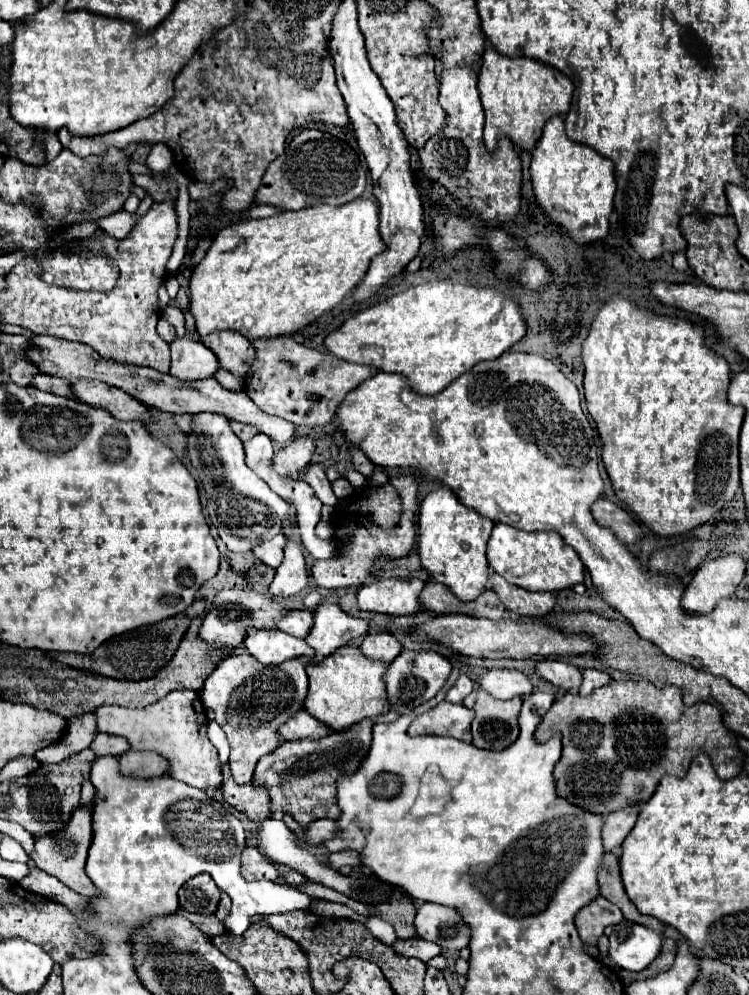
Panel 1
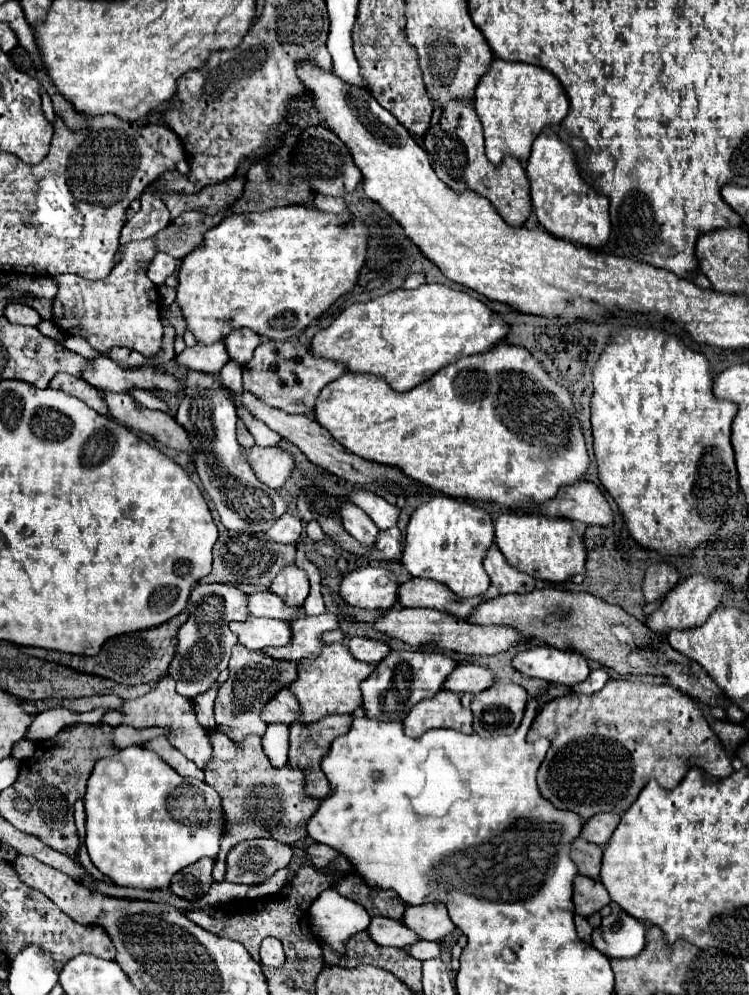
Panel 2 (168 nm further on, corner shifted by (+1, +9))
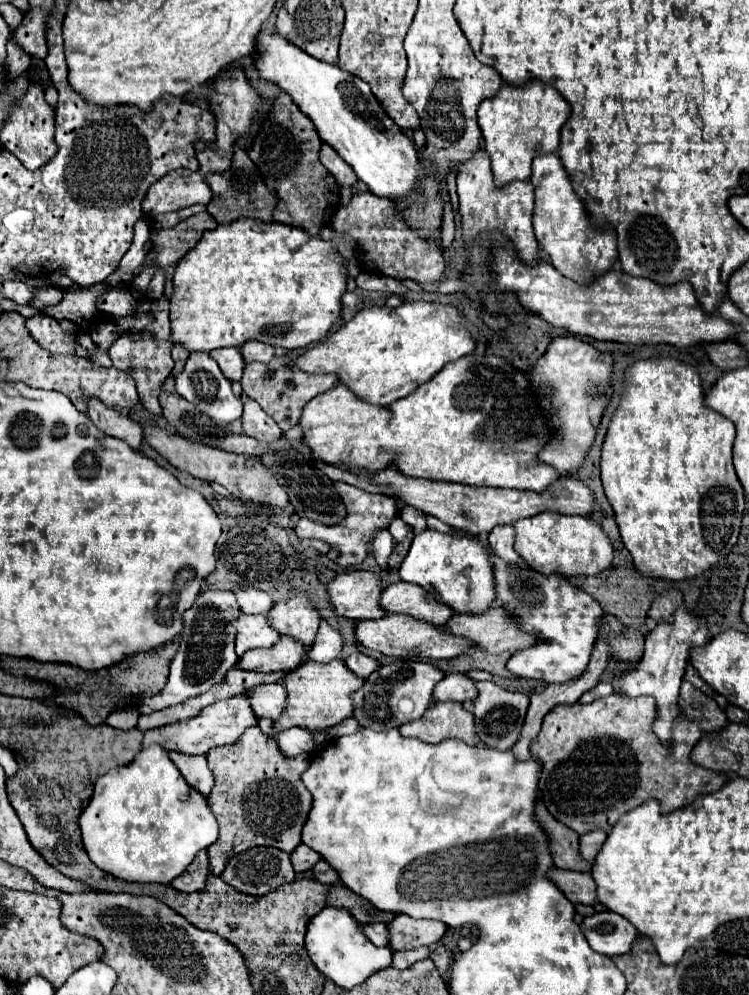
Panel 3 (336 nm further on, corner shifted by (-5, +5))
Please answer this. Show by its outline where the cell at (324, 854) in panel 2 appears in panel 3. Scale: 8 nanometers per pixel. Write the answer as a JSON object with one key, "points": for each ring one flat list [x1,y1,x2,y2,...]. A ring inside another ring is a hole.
{"points":[[297,845,295,851,291,853,291,863,295,871,309,871,317,861,319,861,319,853,315,853,313,849,309,849,307,845]]}

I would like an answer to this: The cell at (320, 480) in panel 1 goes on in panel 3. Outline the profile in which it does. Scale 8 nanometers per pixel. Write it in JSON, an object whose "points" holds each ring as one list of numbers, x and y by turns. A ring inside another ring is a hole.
{"points":[[381,531,375,541,373,541,373,555,375,555,375,561,377,565,381,567,381,571,387,569,387,559,393,551,393,539,389,535,389,531]]}

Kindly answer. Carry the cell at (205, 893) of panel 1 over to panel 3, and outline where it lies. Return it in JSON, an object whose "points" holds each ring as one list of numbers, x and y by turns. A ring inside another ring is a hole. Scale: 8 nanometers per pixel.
{"points":[[201,851,193,863,179,875,175,877,175,881,171,881,171,885,183,893,193,893,193,891,201,891,205,889,205,881,209,877,209,857,207,851]]}

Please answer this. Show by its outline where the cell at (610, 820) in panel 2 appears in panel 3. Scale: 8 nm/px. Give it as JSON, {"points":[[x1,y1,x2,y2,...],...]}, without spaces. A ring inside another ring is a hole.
{"points":[[591,831,591,833,585,833,581,835,581,841,579,841,579,853,585,861,593,861,595,855,599,853,601,845,605,843,607,839,607,833,605,831]]}

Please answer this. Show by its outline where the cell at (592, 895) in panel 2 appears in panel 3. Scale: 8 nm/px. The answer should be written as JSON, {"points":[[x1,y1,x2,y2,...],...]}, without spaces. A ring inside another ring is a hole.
{"points":[[551,867,547,871,547,879,555,883,563,895,571,903,583,903,583,905,593,905,597,901,597,891,595,891,595,881,591,873,581,873,581,871,565,871,559,867]]}

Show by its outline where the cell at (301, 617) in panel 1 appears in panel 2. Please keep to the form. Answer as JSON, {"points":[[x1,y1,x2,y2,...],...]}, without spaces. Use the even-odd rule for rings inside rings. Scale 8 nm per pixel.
{"points":[[261,591,261,593,249,595,249,613,255,617,273,617,273,619,293,621,299,613,299,607,289,607,275,593]]}

